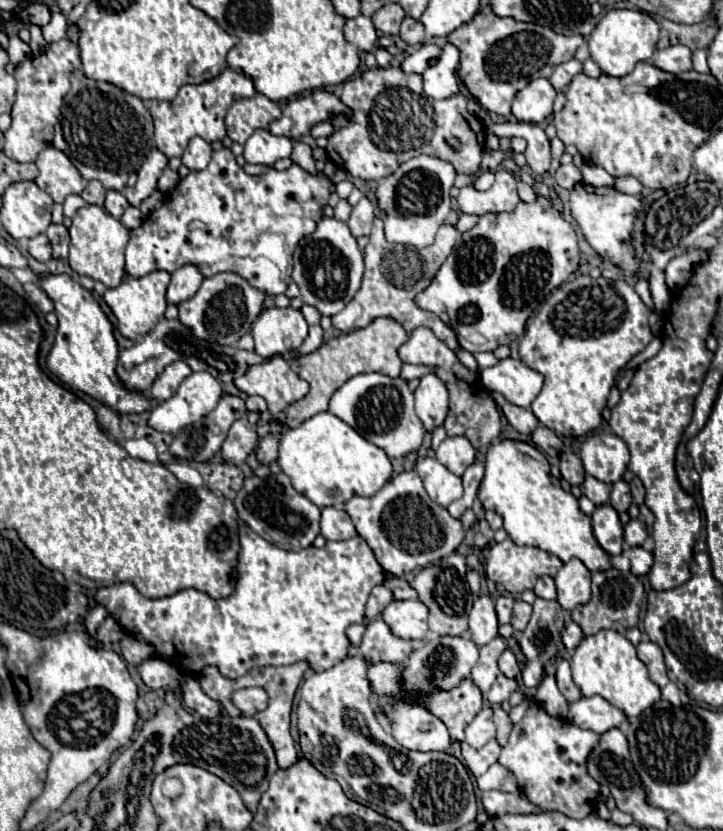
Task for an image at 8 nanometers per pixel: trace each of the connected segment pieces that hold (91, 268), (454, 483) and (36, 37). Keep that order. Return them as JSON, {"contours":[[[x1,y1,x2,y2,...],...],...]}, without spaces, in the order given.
{"contours":[[[87,204,75,212,69,234,71,234,69,266,77,274,85,274,93,280,103,282,107,288,115,288,125,274,123,252,129,240,129,230,121,224,121,220,107,214,107,210,101,206]],[[431,456,421,458,415,470,421,476,425,490,433,502,441,506,449,506,453,500,463,496,461,478,455,476,451,470,447,470,437,458,431,458]],[[31,24,29,26,29,32,31,32,31,50,33,52,43,52,45,48,47,48,47,44,45,44,45,40,43,40,43,36,41,36,41,28,39,26,35,26,35,24]]]}

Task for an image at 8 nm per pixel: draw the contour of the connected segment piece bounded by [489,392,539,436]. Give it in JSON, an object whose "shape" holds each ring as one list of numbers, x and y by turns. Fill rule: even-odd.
{"shape":[[489,392,489,396,495,400,495,404,501,408,501,412,505,414,505,418,509,420,509,424,515,428,515,430,519,430,521,434,527,434,527,436,531,436,531,432,537,428,537,418,535,418,535,414,531,412,531,410,527,410,527,408,519,408,519,406,515,406,515,404,507,404,507,400,499,394,499,392]]}

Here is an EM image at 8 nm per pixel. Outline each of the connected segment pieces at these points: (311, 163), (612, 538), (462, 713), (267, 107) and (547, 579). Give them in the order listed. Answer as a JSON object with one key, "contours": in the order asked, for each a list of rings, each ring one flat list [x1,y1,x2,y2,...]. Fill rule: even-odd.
{"contours":[[[295,142,295,144,293,144,291,160,293,160,295,164,299,164,303,170,307,170,309,174,316,175,319,173,317,168,315,168,315,160,313,160,313,156,311,156,311,148,309,148,307,144,303,144,303,142]],[[603,504,595,508,591,518,593,518,593,534,601,544,601,548,611,556,619,554,623,544,623,524,619,520,617,510,611,504]],[[463,678,455,690,437,690,429,692,427,698,419,698,419,694,407,694,409,702,423,702,431,714,435,714,449,730,451,740,463,740,465,726,477,716,483,706,481,690,475,686,471,678]],[[257,94,253,98,241,98,237,100,225,116,227,136,233,142,245,144,245,140,259,128,269,128,273,120,281,116,281,108,277,102,269,100,263,94]],[[541,576,535,584,535,594,545,600,555,600,555,580,551,576]]]}

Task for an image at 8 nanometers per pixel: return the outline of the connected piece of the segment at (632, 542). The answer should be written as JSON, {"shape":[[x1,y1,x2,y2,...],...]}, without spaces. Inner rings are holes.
{"shape":[[629,520,629,524,625,524,625,542,629,546,641,546,649,536,649,530,645,526,645,522,641,520]]}

